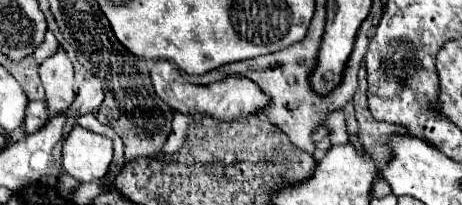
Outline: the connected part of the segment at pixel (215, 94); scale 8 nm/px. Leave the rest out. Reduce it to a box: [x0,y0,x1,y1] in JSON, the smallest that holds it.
[150,61,268,121]

